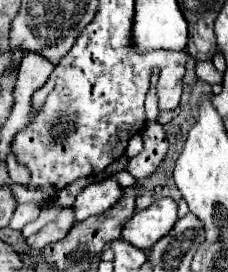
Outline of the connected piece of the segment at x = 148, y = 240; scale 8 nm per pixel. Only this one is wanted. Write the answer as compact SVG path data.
M170 197L156 199L146 211L138 211L122 229L122 239L138 249L152 247L178 221L178 205Z

